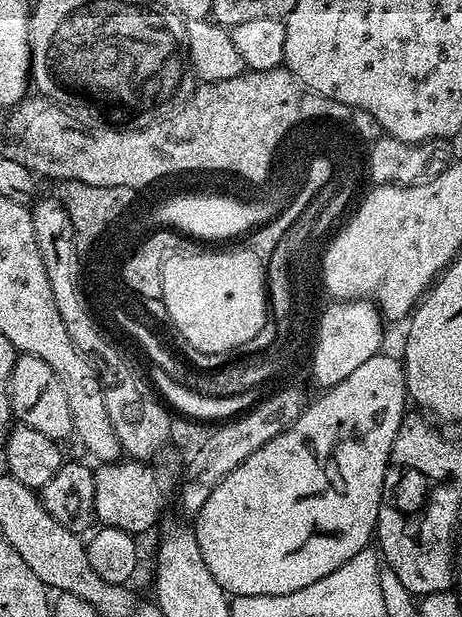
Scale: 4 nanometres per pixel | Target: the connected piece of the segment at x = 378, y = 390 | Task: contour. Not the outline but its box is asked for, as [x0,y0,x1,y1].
[192,355,408,597]

